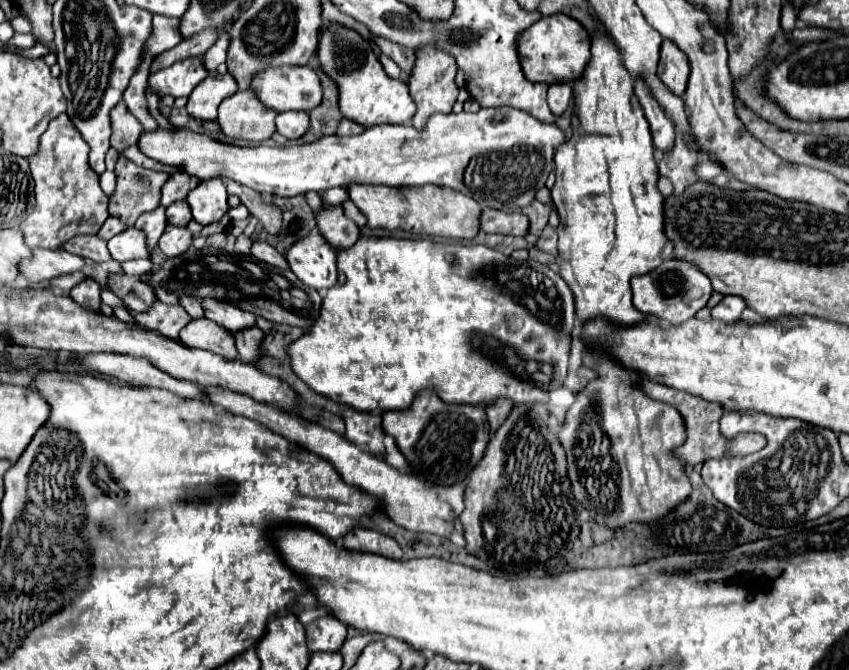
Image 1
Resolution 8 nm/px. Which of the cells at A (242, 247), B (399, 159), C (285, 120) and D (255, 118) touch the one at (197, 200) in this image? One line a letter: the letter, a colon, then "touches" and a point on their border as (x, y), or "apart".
A: apart
B: touches (212, 177)
C: apart
D: apart

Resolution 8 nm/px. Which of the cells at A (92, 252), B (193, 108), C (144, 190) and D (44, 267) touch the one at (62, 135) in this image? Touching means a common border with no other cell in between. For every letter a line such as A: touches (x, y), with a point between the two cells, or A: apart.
A: touches (76, 236)
B: apart
C: touches (107, 207)
D: touches (46, 248)

